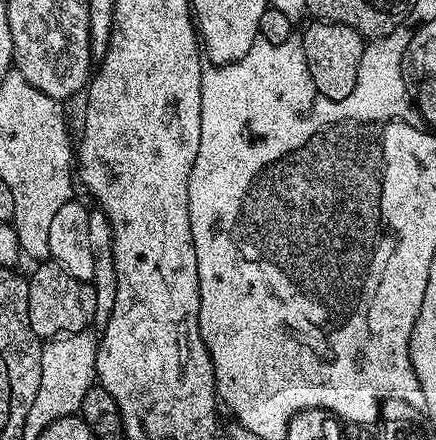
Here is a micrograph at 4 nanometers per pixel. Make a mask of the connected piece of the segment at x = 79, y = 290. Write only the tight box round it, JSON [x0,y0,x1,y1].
[28,260,96,340]

